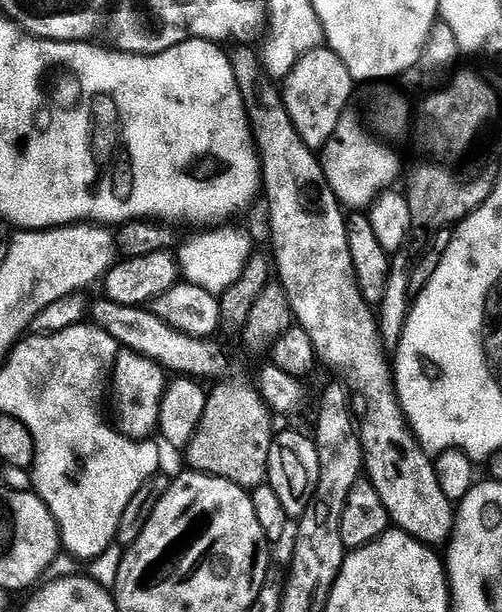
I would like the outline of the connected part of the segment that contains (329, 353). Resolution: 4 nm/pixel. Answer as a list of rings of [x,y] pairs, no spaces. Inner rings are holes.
[[[240,46],[231,57],[232,68],[244,93],[244,99],[251,107],[248,118],[252,125],[252,138],[260,158],[262,192],[268,195],[268,220],[272,223],[272,236],[277,246],[274,268],[279,281],[292,297],[295,323],[304,328],[313,340],[317,355],[324,355],[336,368],[344,371],[343,379],[354,397],[354,408],[358,413],[358,435],[364,450],[367,479],[371,480],[378,498],[388,511],[388,519],[399,531],[410,534],[426,545],[447,545],[454,535],[457,509],[453,497],[447,496],[439,482],[433,457],[424,451],[404,418],[400,400],[396,396],[396,382],[393,369],[384,358],[385,353],[377,330],[377,317],[360,292],[358,278],[350,258],[350,238],[345,209],[334,190],[328,185],[325,165],[316,158],[317,153],[302,142],[290,114],[284,108],[284,97],[275,83],[262,75],[257,53],[251,47]]]

